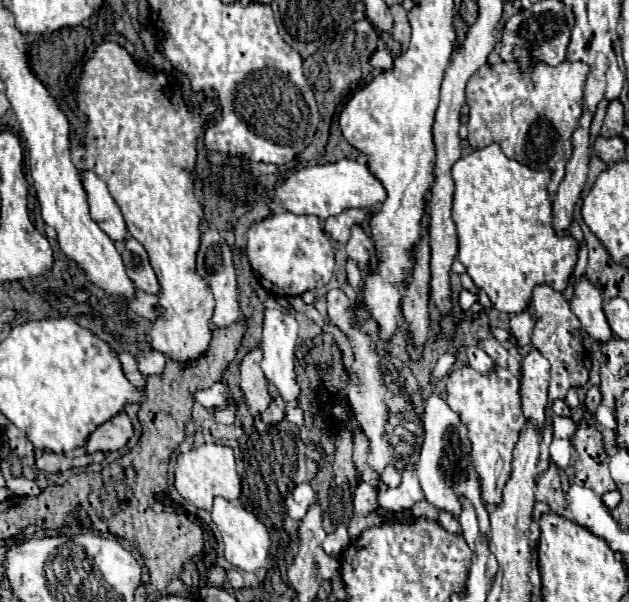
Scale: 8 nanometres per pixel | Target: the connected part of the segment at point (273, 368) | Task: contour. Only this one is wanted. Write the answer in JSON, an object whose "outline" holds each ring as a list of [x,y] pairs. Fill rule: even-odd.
{"outline":[[[265,308],[263,310],[263,342],[261,342],[263,362],[261,362],[261,368],[267,376],[267,380],[277,386],[277,390],[281,392],[281,396],[287,404],[285,422],[293,422],[297,426],[303,426],[303,412],[297,408],[297,400],[295,400],[297,394],[299,394],[299,384],[295,382],[295,372],[293,372],[295,342],[297,342],[297,322],[295,322],[295,318],[291,314],[281,312],[281,310]]]}

